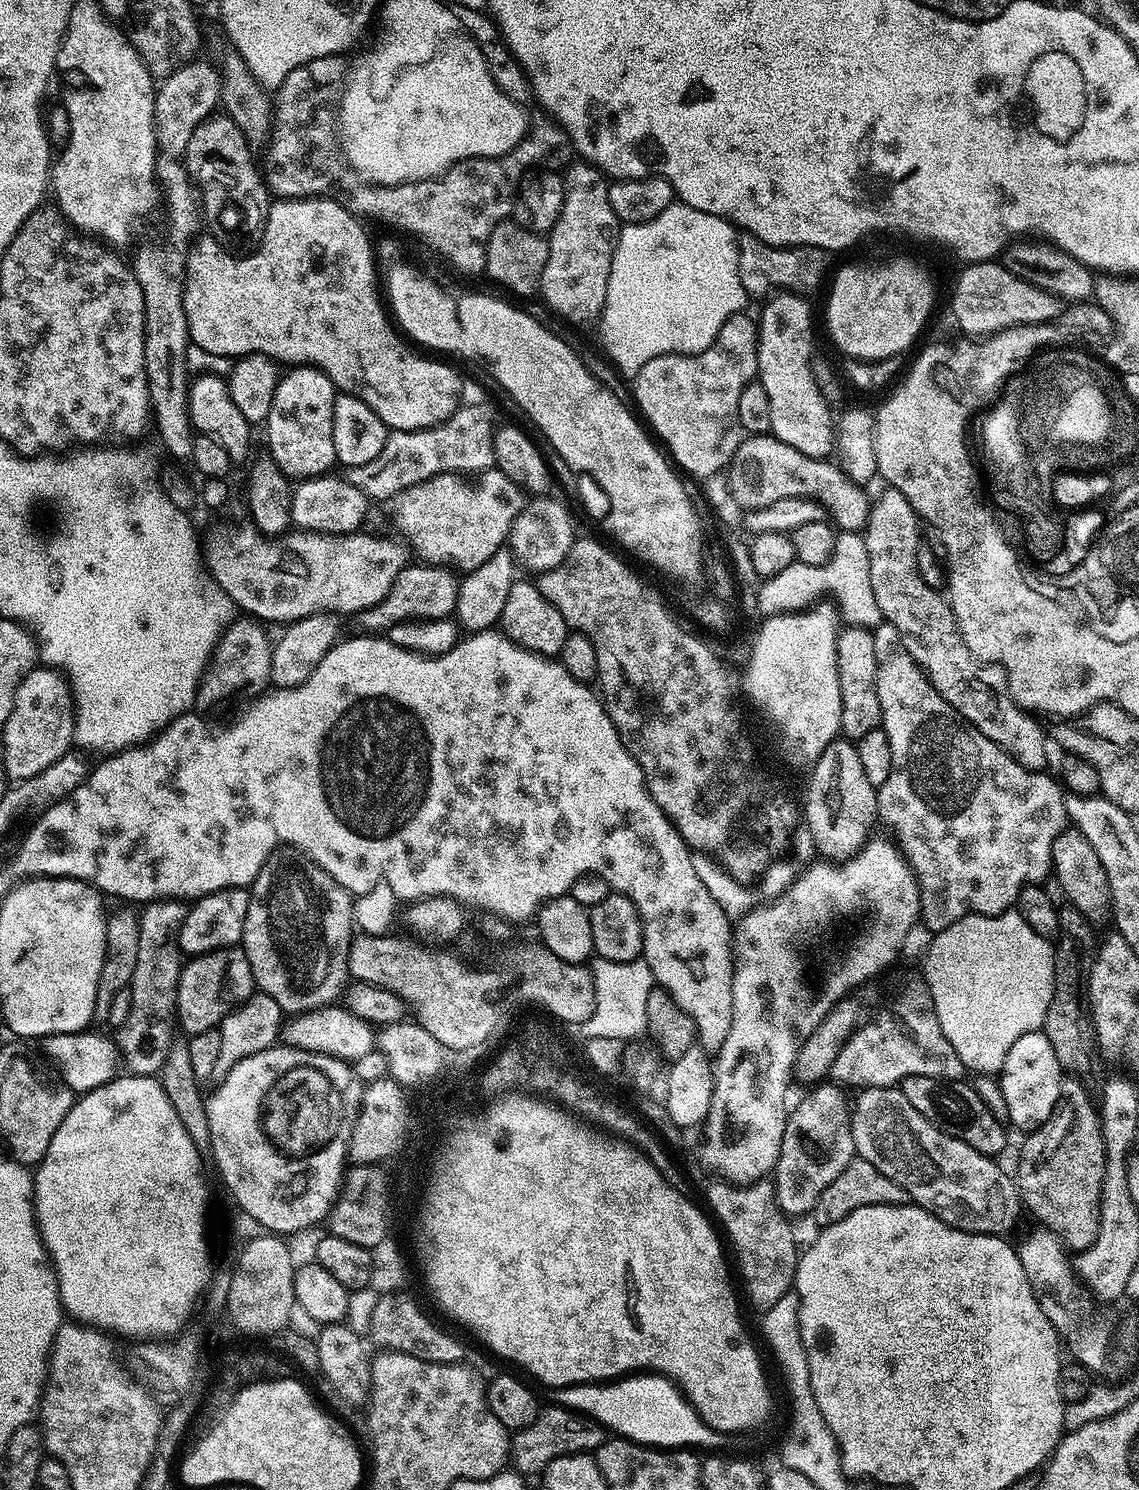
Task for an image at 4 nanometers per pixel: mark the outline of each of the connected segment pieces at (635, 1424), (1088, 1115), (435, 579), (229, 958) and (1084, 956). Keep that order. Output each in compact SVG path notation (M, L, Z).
M632 1374L615 1381L575 1384L557 1389L553 1396L557 1405L593 1418L605 1429L614 1430L613 1433L619 1437L649 1447L664 1450L722 1450L729 1440L725 1433L701 1419L673 1381L659 1374Z
M1068 1078L1063 1081L1062 1091L1060 1093L1060 1103L1057 1104L1055 1112L1052 1113L1044 1125L1040 1128L1033 1128L1027 1133L1028 1136L1024 1140L1024 1145L1020 1148L1020 1176L1018 1175L1018 1187L1020 1189L1020 1199L1023 1207L1028 1208L1037 1216L1039 1223L1051 1229L1052 1232L1057 1232L1061 1236L1065 1245L1072 1250L1083 1250L1089 1248L1094 1242L1094 1238L1098 1238L1098 1226L1100 1225L1100 1195L1102 1194L1102 1182L1104 1181L1104 1171L1106 1170L1106 1150L1102 1140L1102 1126L1100 1125L1100 1110L1094 1096L1091 1096L1082 1085L1079 1084L1079 1079Z
M412 562L394 578L394 586L390 586L390 594L378 602L378 606L367 608L359 613L361 629L372 634L383 633L390 626L407 620L443 620L451 617L456 610L460 580L451 567L427 562Z
M233 946L219 948L213 952L203 952L201 956L191 957L180 969L178 982L178 998L176 999L176 1019L179 1027L185 1028L185 1033L205 1032L217 1027L242 1002L246 1002L254 991L254 981L250 962L246 958L243 947Z
M1064 906L1059 909L1060 931L1055 941L1055 980L1053 997L1042 1031L1050 1038L1061 1069L1068 1074L1086 1072L1092 1066L1092 1051L1098 1048L1096 1027L1092 1025L1089 1005L1086 1003L1086 985L1092 969L1092 961L1098 947L1098 935L1092 929L1093 921L1081 914L1077 908Z

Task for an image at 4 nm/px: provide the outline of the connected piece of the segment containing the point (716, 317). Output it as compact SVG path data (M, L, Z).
M673 202L666 210L662 210L662 214L658 214L658 218L650 218L650 222L623 225L620 229L620 241L616 243L614 258L610 266L610 278L606 286L606 302L598 317L600 340L604 343L605 349L603 348L603 351L606 353L608 360L610 360L625 377L632 378L635 377L637 370L642 366L646 366L646 362L650 362L650 358L665 356L671 352L681 354L701 352L709 348L714 342L718 330L722 330L724 323L732 316L741 315L741 313L747 309L744 307L750 303L748 292L744 289L744 280L738 278L738 270L740 269L738 266L739 253L738 232L729 220L718 218L714 214L699 212L688 204Z

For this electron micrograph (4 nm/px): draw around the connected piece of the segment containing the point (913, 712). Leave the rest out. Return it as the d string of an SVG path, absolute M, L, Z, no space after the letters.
M887 622L876 625L872 632L874 638L874 662L876 663L876 693L880 703L880 718L886 738L890 738L890 754L892 755L892 769L890 778L882 782L882 786L876 793L876 810L881 821L885 820L896 831L895 839L901 851L908 858L920 882L920 899L923 923L928 923L929 933L941 932L954 922L958 922L963 916L996 916L999 912L1007 912L1019 901L1020 892L1028 884L1040 884L1053 871L1052 851L1054 850L1054 838L1063 832L1069 823L1064 805L1065 789L1055 779L1051 780L1047 771L1035 772L1010 758L1008 752L1004 752L986 734L973 728L964 720L934 690L934 686L924 677L924 671L914 662L911 652L906 650L898 630Z

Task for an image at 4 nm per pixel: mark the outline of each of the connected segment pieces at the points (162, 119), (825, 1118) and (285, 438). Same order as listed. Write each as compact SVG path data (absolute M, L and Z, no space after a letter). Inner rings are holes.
M196 58L187 61L165 77L157 87L155 96L155 134L159 151L173 158L183 155L190 135L197 126L217 109L221 103L222 78L219 69Z
M826 1082L813 1087L809 1092L812 1093L797 1108L795 1105L789 1111L786 1130L782 1134L782 1150L778 1154L778 1162L774 1169L776 1201L784 1215L789 1218L804 1216L807 1212L809 1215L815 1209L822 1190L826 1190L826 1186L830 1186L830 1182L834 1182L834 1178L838 1178L838 1174L842 1174L842 1170L846 1170L848 1163L856 1156L850 1100L849 1097L848 1100L844 1097L845 1089L835 1083Z
M296 366L279 377L266 421L266 427L268 427L267 455L284 471L285 476L311 478L331 473L337 467L334 454L334 402L337 395L338 389L320 368Z

